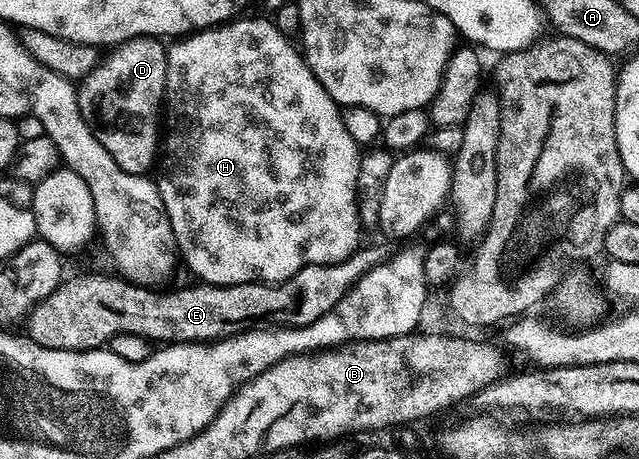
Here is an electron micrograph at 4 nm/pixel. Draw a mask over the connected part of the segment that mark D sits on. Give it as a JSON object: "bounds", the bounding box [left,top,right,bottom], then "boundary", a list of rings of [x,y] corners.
{"bounds":[77,37,168,174],"boundary":[[[137,37],[114,46],[106,58],[102,58],[92,71],[82,78],[77,87],[77,102],[85,121],[98,134],[99,143],[103,144],[115,163],[128,174],[148,174],[159,153],[161,141],[161,116],[165,97],[168,50],[166,44],[154,37]]]}

